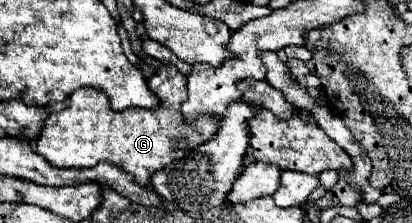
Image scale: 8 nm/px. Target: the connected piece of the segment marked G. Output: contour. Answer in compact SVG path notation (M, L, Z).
M161 65L149 78L151 91L161 99L159 109L125 109L111 111L103 91L75 91L69 107L51 113L35 139L35 153L43 155L53 167L95 167L99 161L109 161L133 177L141 187L151 187L151 175L167 167L175 159L183 159L193 147L207 141L219 127L217 119L197 119L191 125L183 123L181 105L187 97L187 79L173 67Z

